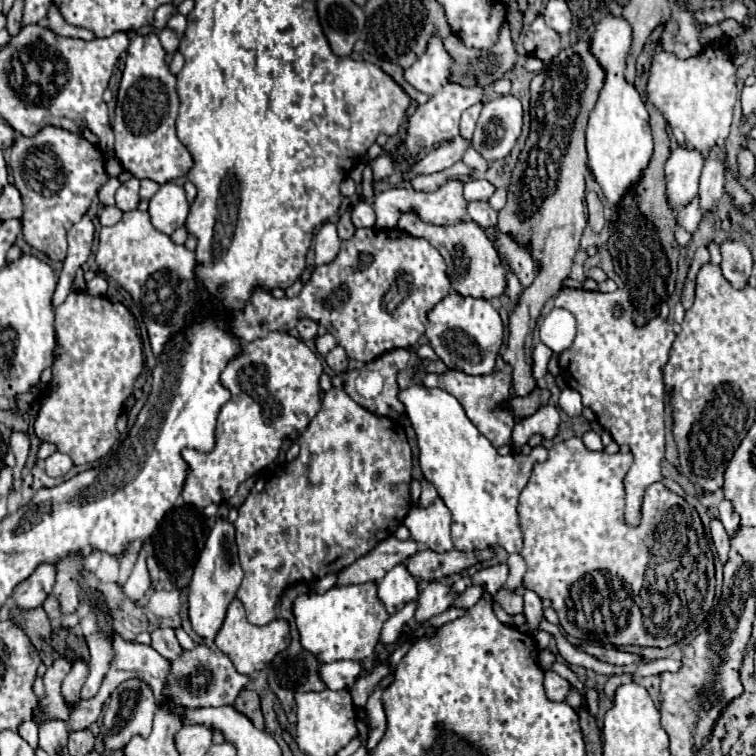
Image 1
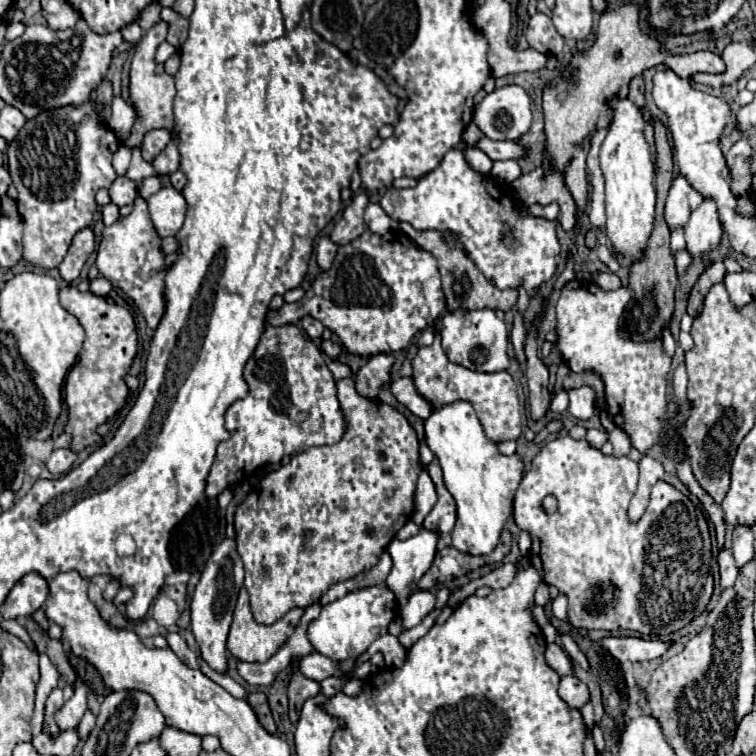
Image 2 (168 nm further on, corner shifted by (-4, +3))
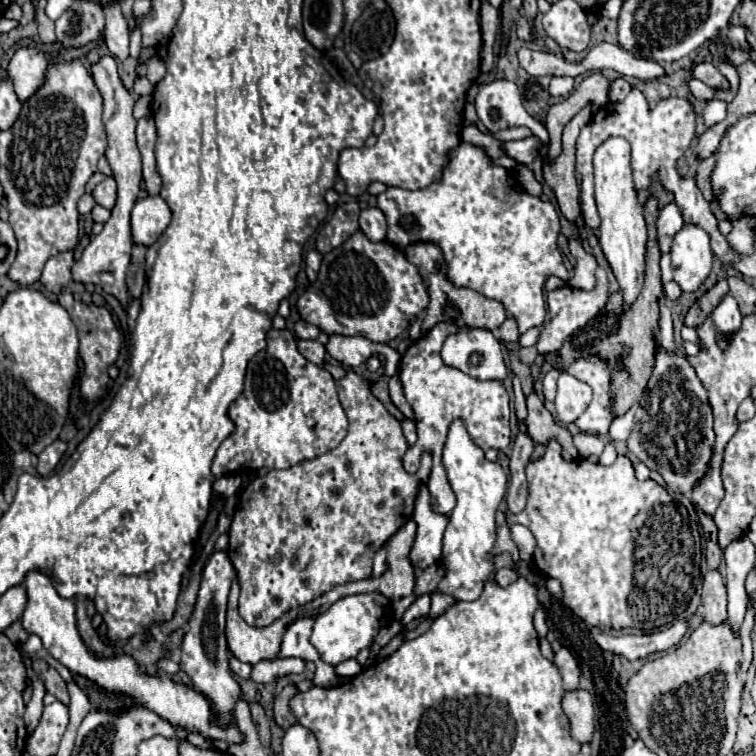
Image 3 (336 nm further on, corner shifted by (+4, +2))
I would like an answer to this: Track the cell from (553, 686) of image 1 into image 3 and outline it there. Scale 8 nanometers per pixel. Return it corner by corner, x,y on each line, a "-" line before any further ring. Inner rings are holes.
584,689
568,691
564,695
562,707
564,707
564,713
566,713
568,721
570,721
572,737
578,743
590,743
592,741
596,712
592,701
592,695
588,691
584,691

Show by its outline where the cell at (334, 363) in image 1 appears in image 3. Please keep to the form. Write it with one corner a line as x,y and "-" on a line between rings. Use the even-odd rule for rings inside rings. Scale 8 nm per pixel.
300,339
300,341
298,341
298,351
300,351
306,359
310,359
312,363
316,363
318,367
324,367
326,349
324,349
324,345
320,345
318,341
304,341
304,339

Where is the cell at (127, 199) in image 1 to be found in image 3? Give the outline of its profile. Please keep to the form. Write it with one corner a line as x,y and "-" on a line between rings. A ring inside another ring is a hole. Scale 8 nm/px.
106,177
102,183
98,183
92,191
92,197
96,199
98,205
112,209
116,203
116,181
112,177

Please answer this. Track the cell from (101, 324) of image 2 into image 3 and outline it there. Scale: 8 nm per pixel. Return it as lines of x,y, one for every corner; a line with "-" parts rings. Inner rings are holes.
62,293
58,303
68,311
70,319
74,321
80,337
80,359
84,363
84,371
80,377
80,393
82,399
86,401
96,401
106,393
106,383
108,383
108,373
106,369
116,361
122,345
122,335
116,329
112,315
106,307
96,307
96,305
86,305
82,301
76,301
70,293

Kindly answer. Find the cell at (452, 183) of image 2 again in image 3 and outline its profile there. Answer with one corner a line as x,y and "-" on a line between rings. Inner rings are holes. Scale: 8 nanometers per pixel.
460,143
460,147
452,151
450,163
446,165
438,183
418,191
388,187
378,195
378,207
386,215
388,239
394,243
394,247
404,251
410,243
436,243
446,257
444,261
448,267
448,279
456,287
466,287
488,299
498,299
506,309
506,317
518,323
520,333
544,323
544,281
550,275
558,275
560,279
568,281
562,253
556,247
560,233
560,219
556,209
550,201
544,203
540,197
528,195
514,179
514,175
510,175
510,171
492,163
484,147

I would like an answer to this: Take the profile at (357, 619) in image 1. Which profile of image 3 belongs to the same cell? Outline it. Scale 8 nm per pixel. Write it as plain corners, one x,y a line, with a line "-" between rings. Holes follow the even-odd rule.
362,593
362,595
350,595
336,601
328,611
316,617
310,643
316,647
320,659
328,665
338,665
346,659
356,657
364,647
368,647
380,627
388,625
394,619
390,599
386,599
382,593

